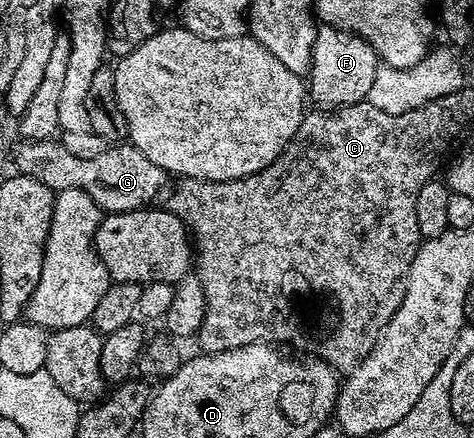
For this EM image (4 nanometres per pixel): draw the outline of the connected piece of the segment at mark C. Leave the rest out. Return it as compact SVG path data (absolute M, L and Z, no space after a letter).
M367 101L335 106L333 109L307 110L302 116L300 129L288 141L286 148L264 169L248 177L220 181L179 178L174 187L174 196L168 203L169 210L186 226L192 240L192 255L196 260L196 274L204 289L204 321L200 325L196 342L206 353L231 351L253 343L295 343L311 351L321 362L329 363L339 373L349 373L374 347L374 340L381 335L390 318L396 313L406 292L406 278L412 269L412 261L424 240L420 224L416 221L416 193L425 183L435 178L439 167L434 164L434 127L442 119L442 107L412 108L410 112L386 113Z

